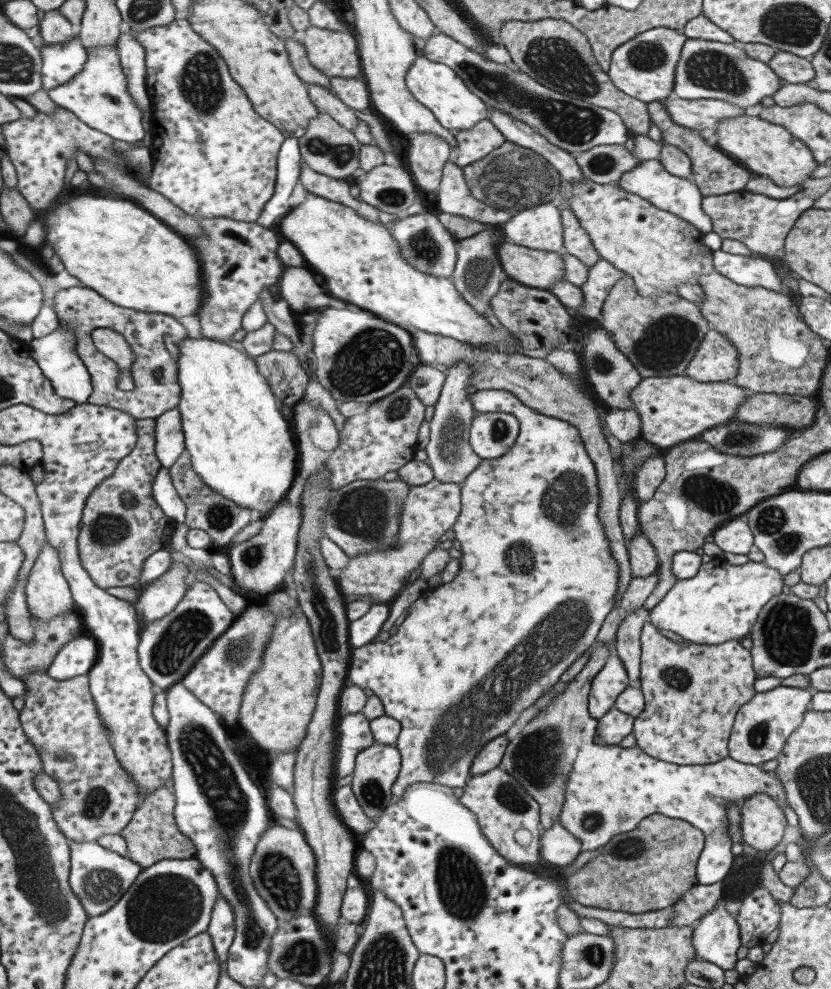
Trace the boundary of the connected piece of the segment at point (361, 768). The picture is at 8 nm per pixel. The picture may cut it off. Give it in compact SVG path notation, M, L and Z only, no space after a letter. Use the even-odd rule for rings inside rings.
M376 742L373 746L363 749L363 752L358 754L352 785L357 800L360 800L365 814L370 818L379 819L396 801L393 786L400 776L401 768L402 754L400 749L394 745Z

